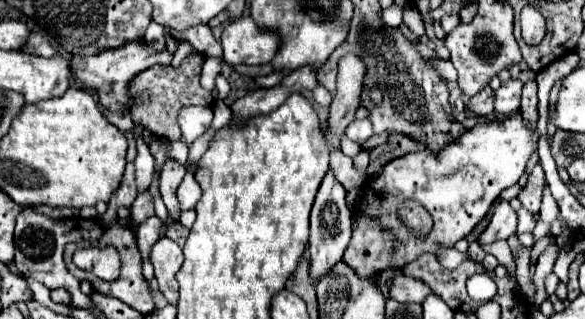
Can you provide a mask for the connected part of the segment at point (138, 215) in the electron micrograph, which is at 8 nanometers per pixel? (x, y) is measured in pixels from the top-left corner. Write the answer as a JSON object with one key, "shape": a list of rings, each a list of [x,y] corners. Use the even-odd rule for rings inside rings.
{"shape":[[[145,192],[145,194],[141,194],[133,202],[133,206],[131,206],[131,218],[133,218],[135,224],[143,224],[143,220],[151,218],[153,214],[155,214],[153,212],[153,198],[151,198],[149,192]]]}

